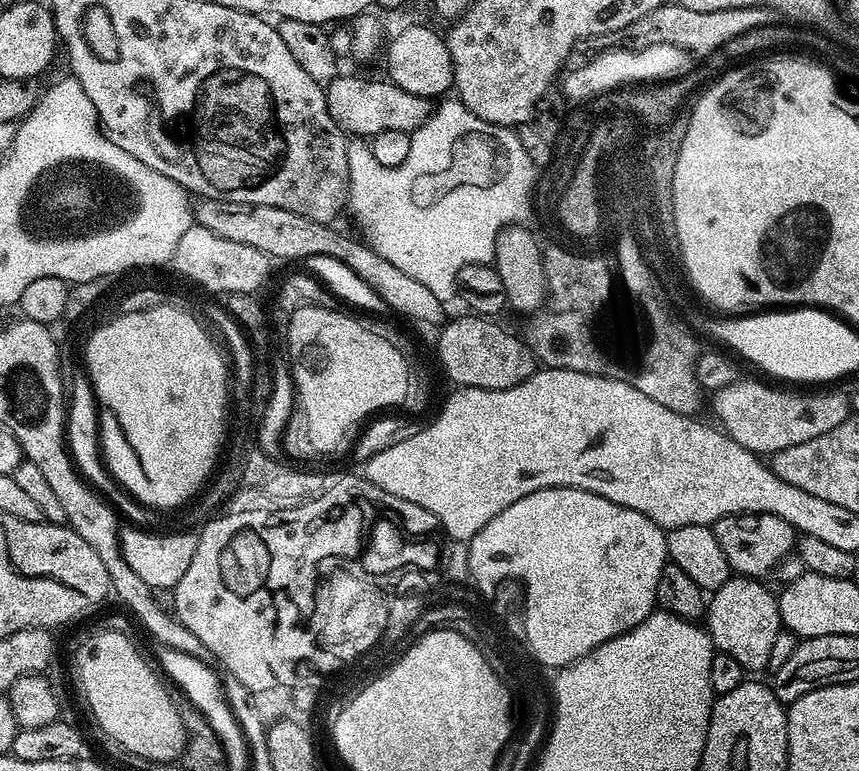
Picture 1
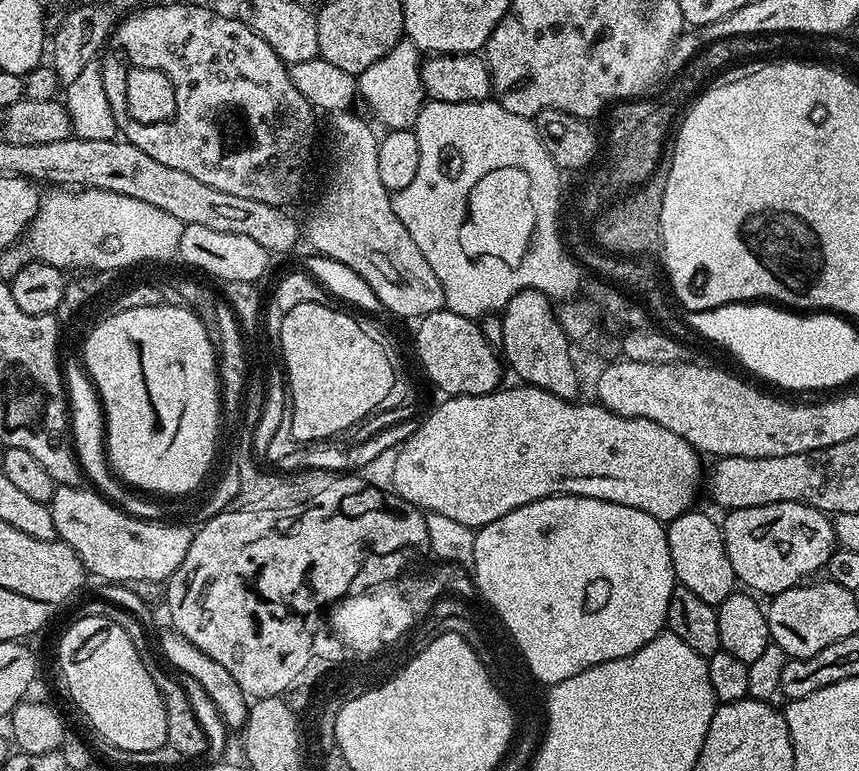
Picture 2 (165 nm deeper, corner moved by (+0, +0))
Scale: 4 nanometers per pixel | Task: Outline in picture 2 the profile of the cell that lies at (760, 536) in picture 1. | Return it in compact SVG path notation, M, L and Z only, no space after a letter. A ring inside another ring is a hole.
M774 502L770 506L734 508L725 516L728 517L722 520L724 545L730 558L730 566L734 566L737 581L753 593L765 592L765 597L768 598L797 587L805 578L811 577L808 576L811 572L816 572L819 568L821 571L838 548L833 521L825 513L811 508L808 504Z

